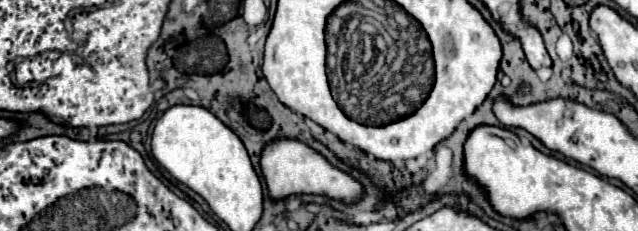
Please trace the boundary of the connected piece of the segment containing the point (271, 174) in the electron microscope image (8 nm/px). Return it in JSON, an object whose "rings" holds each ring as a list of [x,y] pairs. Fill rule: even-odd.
{"rings":[[[280,139],[268,143],[262,151],[260,167],[272,199],[284,199],[292,193],[320,193],[330,199],[340,199],[344,203],[350,203],[350,199],[360,195],[358,181],[354,181],[350,175],[342,173],[340,169],[332,167],[320,153],[316,153],[314,149],[296,139]]]}

